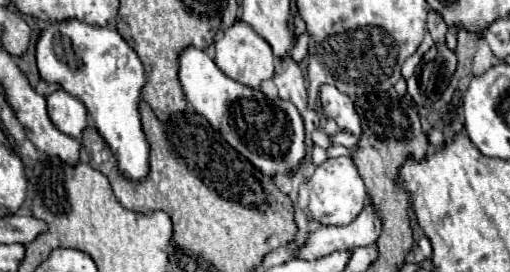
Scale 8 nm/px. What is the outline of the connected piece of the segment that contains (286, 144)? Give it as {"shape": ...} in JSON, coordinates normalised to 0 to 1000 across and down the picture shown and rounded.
{"shape":[[[363,173],[351,202],[351,298],[367,371],[398,423],[437,511],[484,577],[512,636],[571,643],[598,577],[598,474],[586,408],[567,371],[527,371],[512,335],[496,335],[449,290],[422,224],[386,173]]]}

